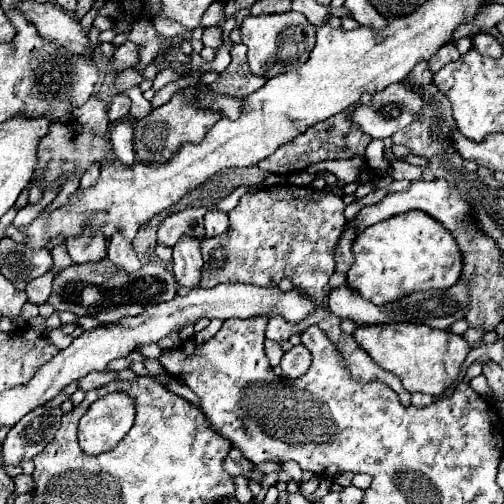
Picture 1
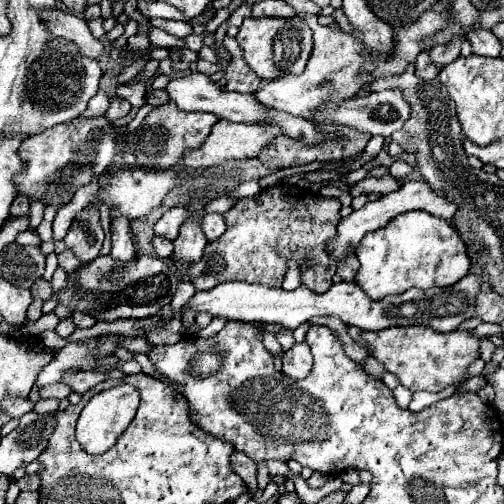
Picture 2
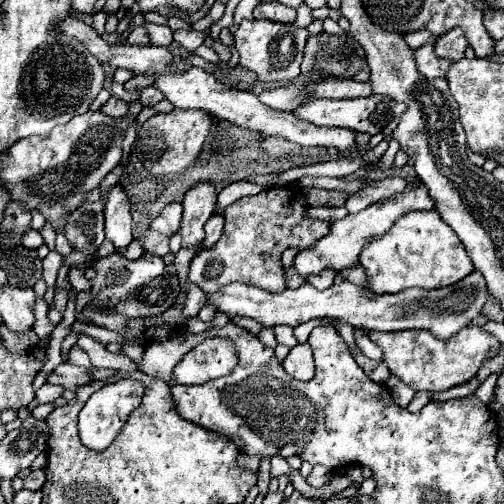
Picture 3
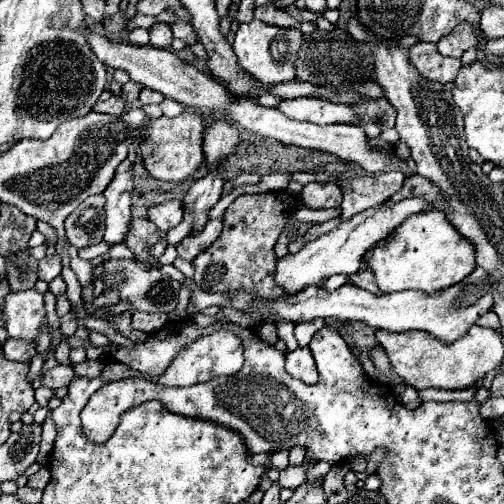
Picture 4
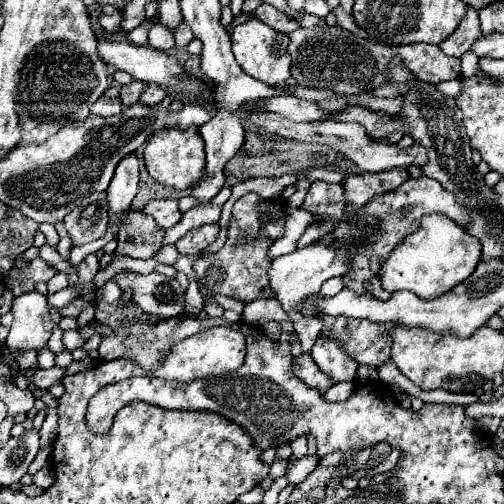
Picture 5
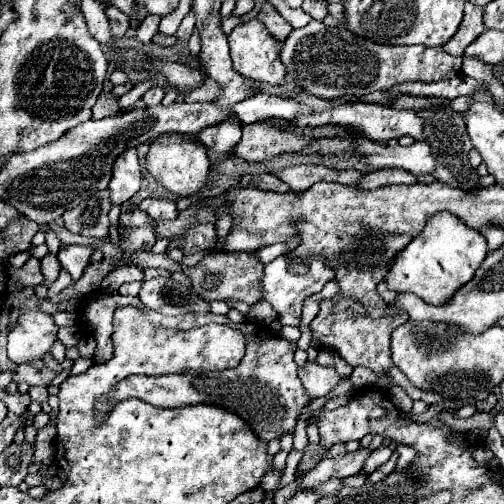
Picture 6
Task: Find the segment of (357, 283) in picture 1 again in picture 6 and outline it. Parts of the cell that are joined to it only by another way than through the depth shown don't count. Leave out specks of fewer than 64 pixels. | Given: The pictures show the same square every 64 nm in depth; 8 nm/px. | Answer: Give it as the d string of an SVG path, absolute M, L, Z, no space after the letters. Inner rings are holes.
M438 212L428 220L422 234L396 256L394 266L386 276L386 284L394 292L412 292L428 304L446 304L468 280L472 280L486 254L488 244L478 230L468 228L450 212Z

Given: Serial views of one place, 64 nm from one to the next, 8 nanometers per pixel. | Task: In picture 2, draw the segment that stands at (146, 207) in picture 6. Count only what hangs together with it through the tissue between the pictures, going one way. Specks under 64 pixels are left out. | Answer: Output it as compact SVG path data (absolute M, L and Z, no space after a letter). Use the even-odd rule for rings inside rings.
M174 206L168 212L164 212L164 216L154 224L154 234L164 236L168 240L176 240L180 224L188 218L188 212L182 206Z

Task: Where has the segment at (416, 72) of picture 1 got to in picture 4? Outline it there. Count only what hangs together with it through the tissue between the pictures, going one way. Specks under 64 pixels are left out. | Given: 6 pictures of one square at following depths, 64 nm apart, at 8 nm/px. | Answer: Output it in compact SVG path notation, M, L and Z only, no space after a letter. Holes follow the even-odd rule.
M418 42L418 44L410 46L408 56L420 76L424 76L426 80L442 82L442 84L452 82L456 78L458 70L462 68L460 60L442 56L438 52L436 44L432 44L432 42Z

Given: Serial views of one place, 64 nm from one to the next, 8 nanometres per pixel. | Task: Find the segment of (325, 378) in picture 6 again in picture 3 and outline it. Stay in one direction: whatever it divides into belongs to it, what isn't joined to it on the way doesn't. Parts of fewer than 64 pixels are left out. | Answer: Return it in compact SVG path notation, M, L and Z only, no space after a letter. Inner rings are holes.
M298 344L290 350L290 354L282 362L284 370L302 382L308 382L314 378L314 358L310 344Z

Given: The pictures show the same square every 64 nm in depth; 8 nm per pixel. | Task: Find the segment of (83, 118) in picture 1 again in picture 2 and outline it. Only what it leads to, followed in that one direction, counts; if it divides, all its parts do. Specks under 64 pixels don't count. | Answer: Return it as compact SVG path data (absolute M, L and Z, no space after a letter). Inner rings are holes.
M99 90L88 102L86 112L82 116L102 116L108 108L109 97L103 90Z

